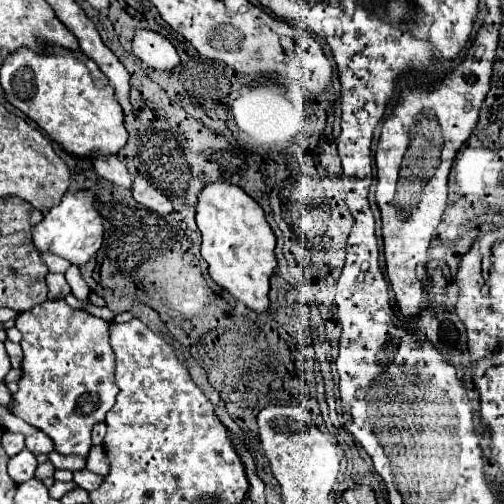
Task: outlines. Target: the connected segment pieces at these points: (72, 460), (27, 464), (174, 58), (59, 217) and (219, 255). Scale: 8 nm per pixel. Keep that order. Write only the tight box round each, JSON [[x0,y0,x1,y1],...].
[[48,452,86,472],[8,450,38,484],[132,30,180,70],[32,192,102,266],[196,182,278,314]]

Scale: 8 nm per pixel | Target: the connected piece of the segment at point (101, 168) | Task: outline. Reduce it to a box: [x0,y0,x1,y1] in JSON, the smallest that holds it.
[94,156,132,188]

